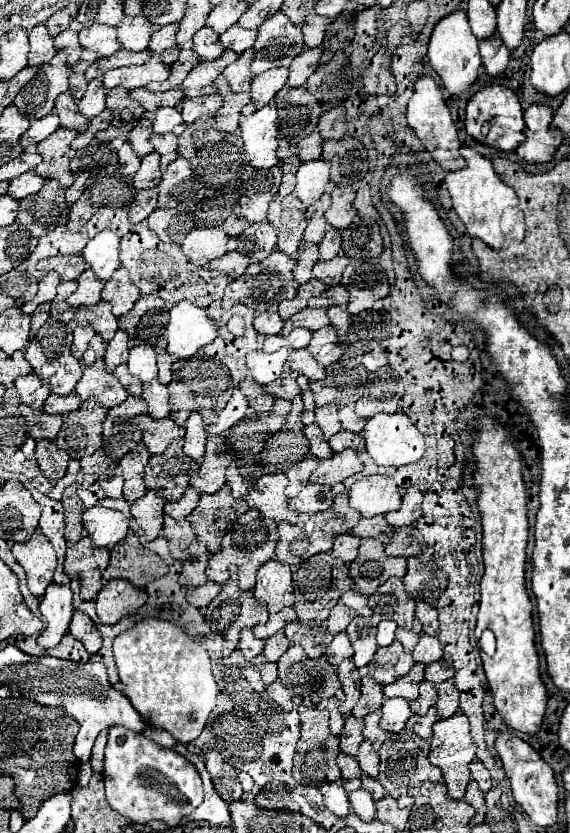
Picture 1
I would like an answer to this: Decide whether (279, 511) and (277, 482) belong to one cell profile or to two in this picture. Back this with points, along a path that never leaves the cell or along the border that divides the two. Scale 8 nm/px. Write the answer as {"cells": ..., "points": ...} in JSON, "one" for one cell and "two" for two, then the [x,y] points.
{"cells":"one","points":[[277,497]]}

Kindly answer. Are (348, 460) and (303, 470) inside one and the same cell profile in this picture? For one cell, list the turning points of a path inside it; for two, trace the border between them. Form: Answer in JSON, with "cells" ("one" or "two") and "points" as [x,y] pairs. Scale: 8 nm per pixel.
{"cells":"two","points":[[310,483],[309,479],[311,478],[313,471],[315,471],[315,469],[319,467],[320,460]]}

